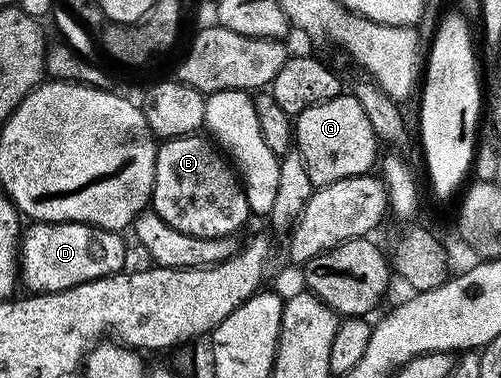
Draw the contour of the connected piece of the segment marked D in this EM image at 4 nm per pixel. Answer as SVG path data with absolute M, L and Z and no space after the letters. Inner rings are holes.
M65 220L62 224L34 222L23 231L20 237L20 280L27 284L31 293L59 292L72 286L80 286L89 280L101 276L111 276L123 271L126 264L126 244L122 241L122 232L113 232L107 228L97 228L94 224L77 224Z

